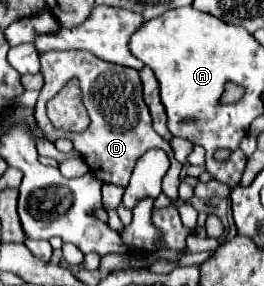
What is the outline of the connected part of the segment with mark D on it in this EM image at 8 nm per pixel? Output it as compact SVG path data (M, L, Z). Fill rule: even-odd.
M45 51L45 53L41 53L41 75L43 75L45 85L35 103L35 119L43 133L65 133L65 137L73 143L75 151L79 151L83 155L91 173L101 183L115 183L121 187L127 185L127 181L131 177L131 169L135 167L135 161L145 151L163 149L171 163L169 171L163 177L163 193L169 199L177 199L181 163L173 157L171 145L167 141L163 141L163 137L159 137L151 127L151 115L143 101L141 79L135 69L107 63L107 61L91 55L89 51ZM71 79L79 81L81 101L91 117L91 125L81 135L55 129L45 113L47 101L53 99Z

